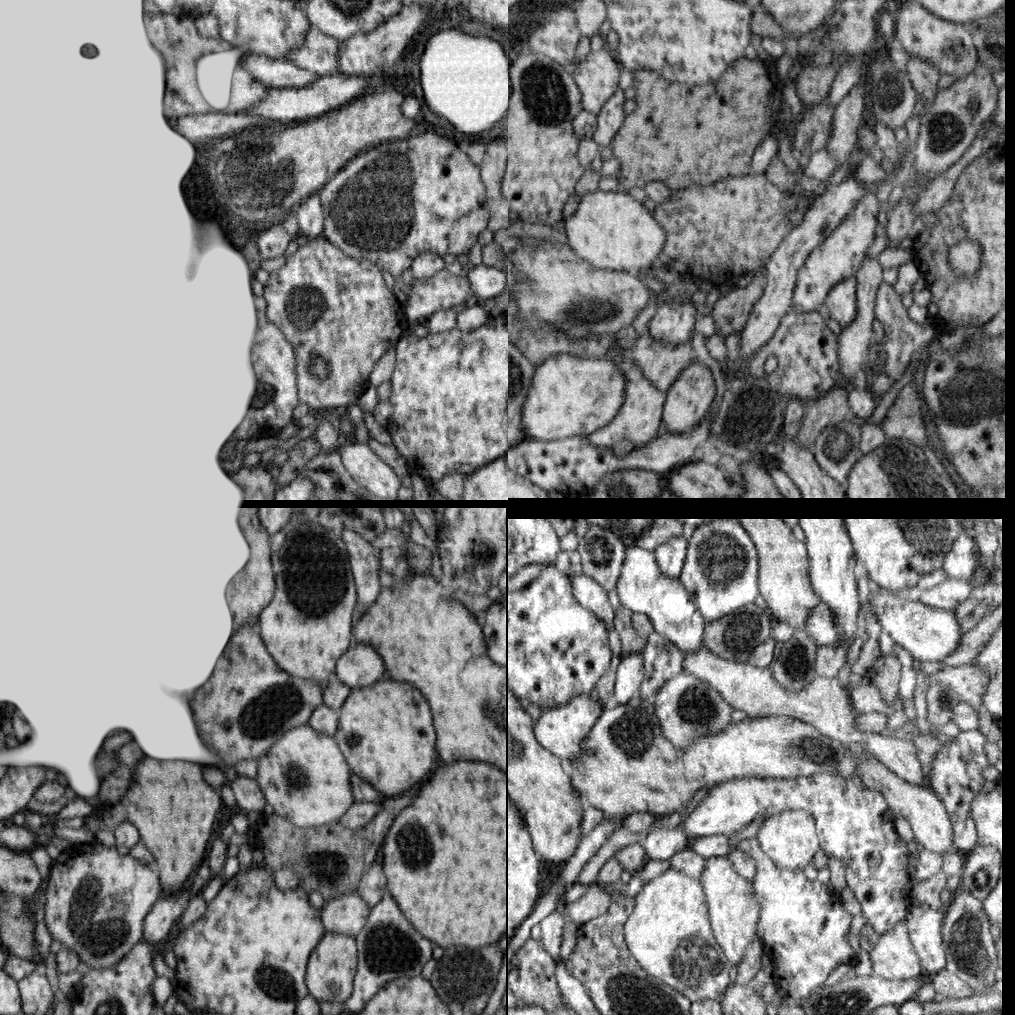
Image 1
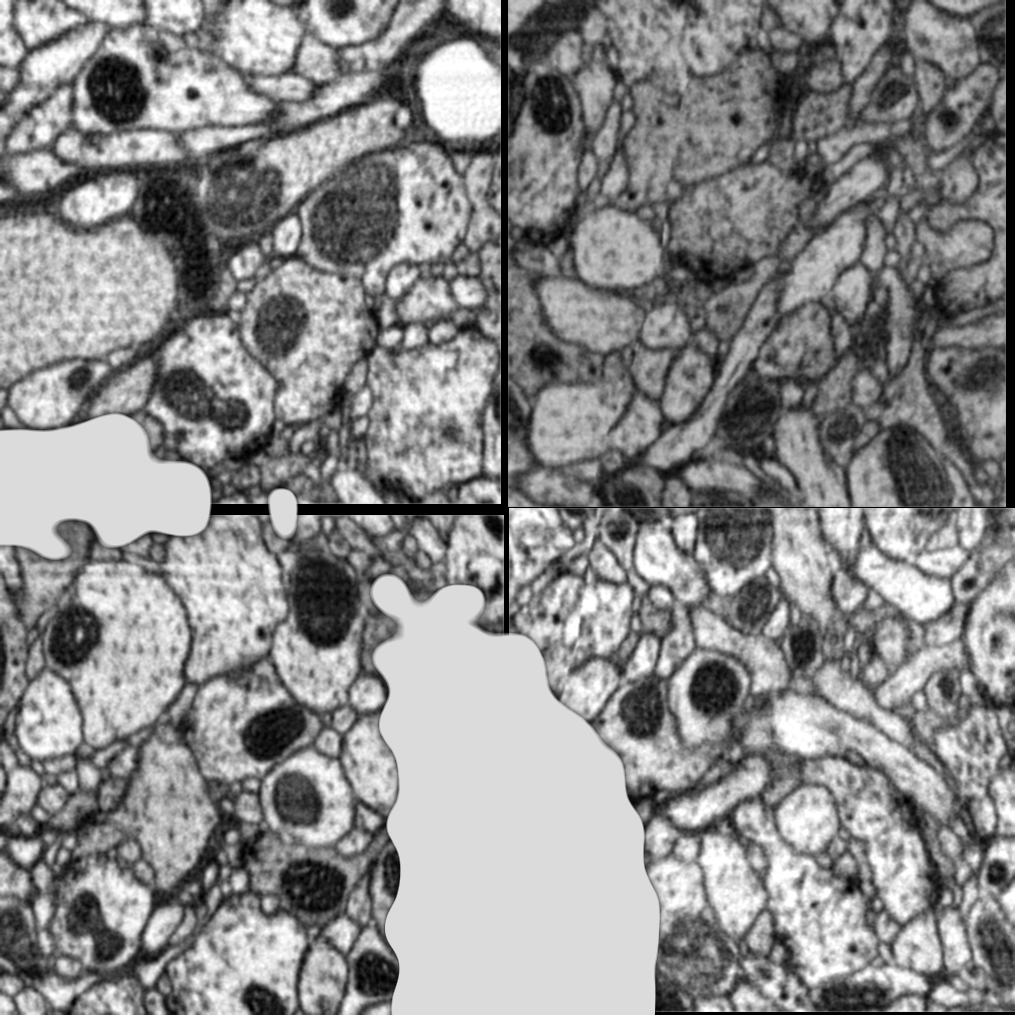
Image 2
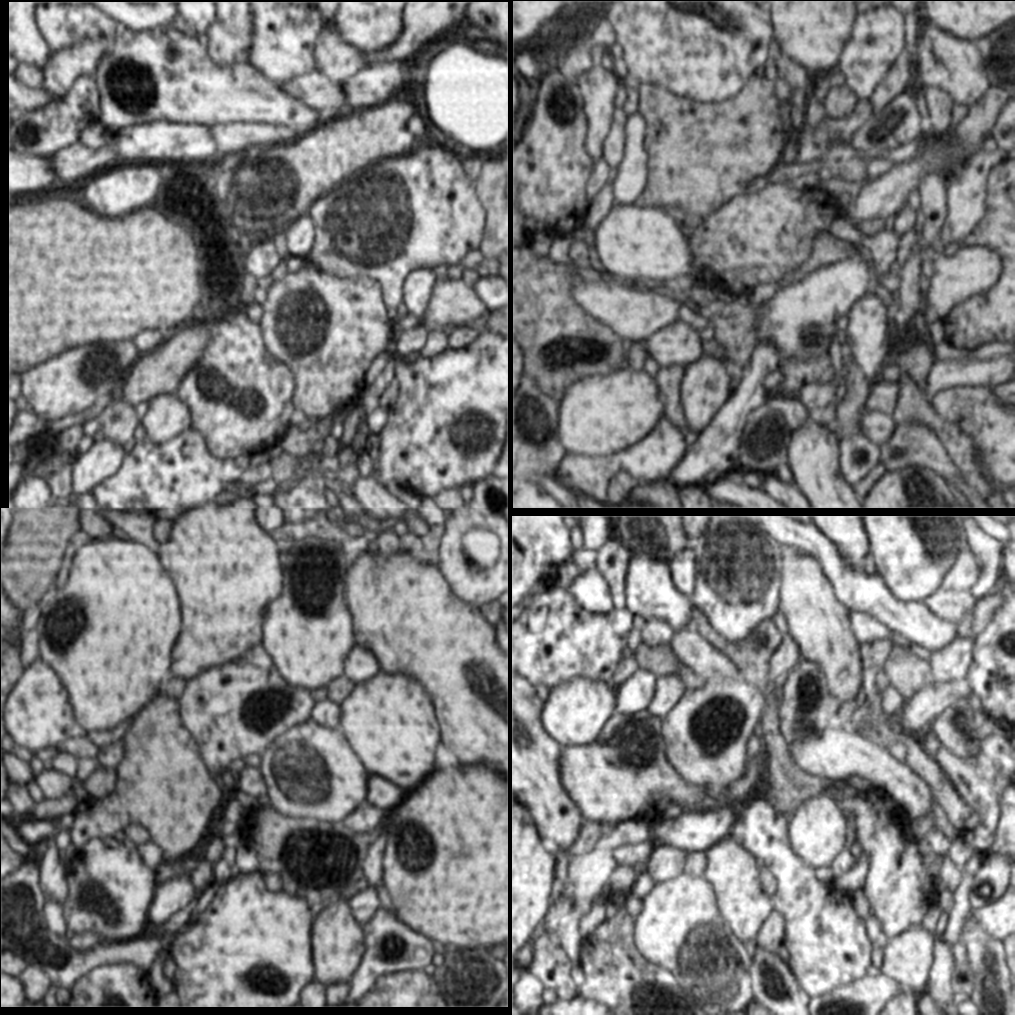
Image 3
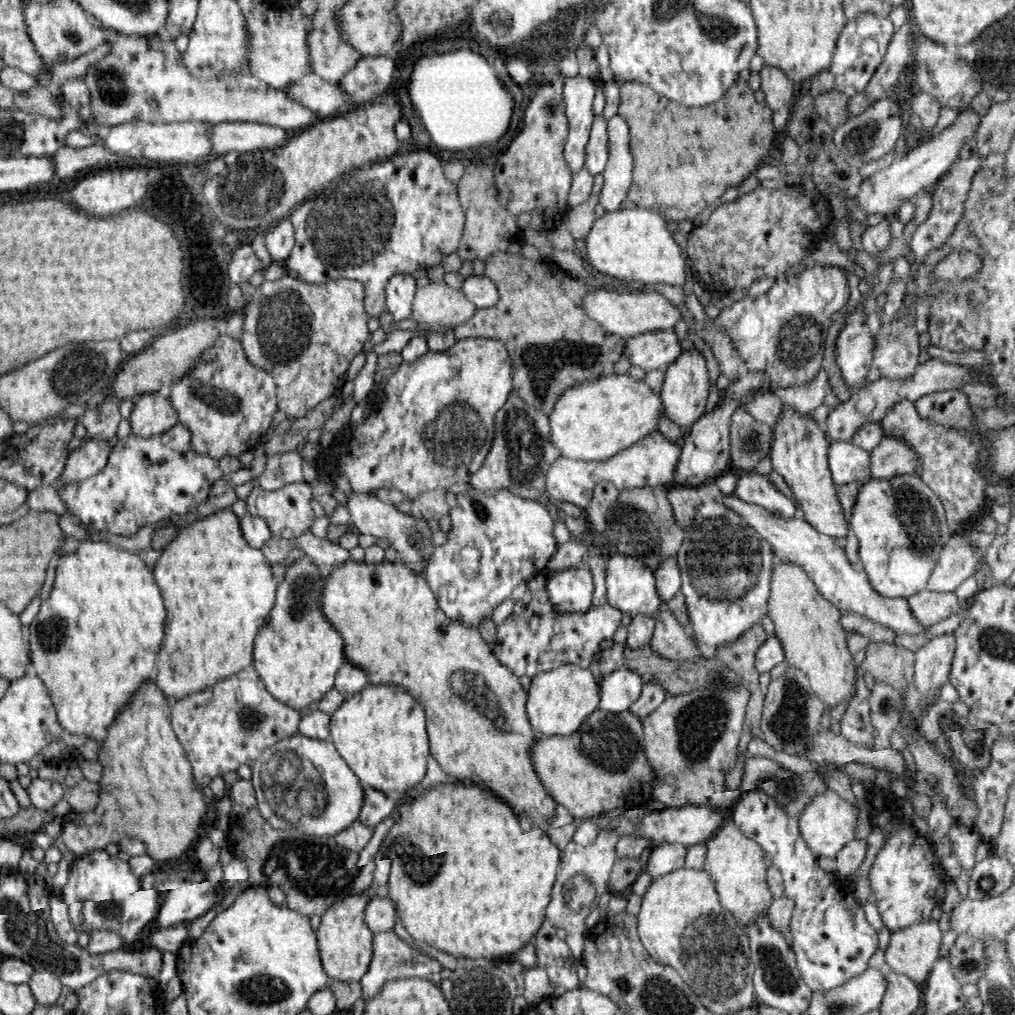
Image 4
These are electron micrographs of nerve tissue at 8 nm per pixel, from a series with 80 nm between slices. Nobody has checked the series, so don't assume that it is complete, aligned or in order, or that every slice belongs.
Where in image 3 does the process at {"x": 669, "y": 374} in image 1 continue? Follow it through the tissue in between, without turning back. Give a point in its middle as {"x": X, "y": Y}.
{"x": 670, "y": 378}

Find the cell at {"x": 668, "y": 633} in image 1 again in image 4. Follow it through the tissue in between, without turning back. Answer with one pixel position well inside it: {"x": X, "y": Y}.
{"x": 630, "y": 585}

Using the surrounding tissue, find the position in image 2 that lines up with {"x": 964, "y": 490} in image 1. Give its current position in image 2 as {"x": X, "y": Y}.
{"x": 962, "y": 469}

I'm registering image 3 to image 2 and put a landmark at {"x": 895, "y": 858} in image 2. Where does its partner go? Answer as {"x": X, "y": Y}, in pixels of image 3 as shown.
{"x": 892, "y": 869}

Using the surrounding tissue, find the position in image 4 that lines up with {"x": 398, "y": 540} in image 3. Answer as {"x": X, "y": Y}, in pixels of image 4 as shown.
{"x": 387, "y": 551}

